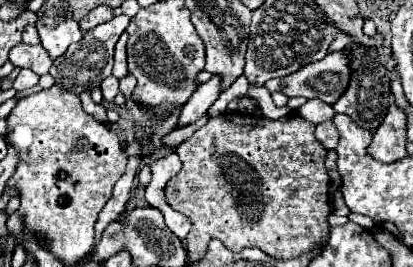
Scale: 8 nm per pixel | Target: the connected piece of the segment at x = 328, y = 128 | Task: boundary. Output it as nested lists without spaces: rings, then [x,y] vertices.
[[[331,121],[319,123],[315,129],[315,137],[321,141],[321,145],[325,149],[335,149],[339,143],[339,131],[335,129],[335,125]]]

